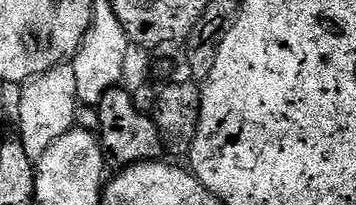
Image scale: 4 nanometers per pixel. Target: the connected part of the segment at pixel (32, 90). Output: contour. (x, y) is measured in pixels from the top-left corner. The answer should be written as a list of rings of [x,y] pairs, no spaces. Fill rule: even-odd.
[[[61,63],[29,81],[21,90],[23,92],[18,102],[21,126],[18,140],[23,144],[26,156],[37,162],[54,140],[73,129],[77,123],[76,112],[80,110],[80,103],[77,98],[76,73],[69,63]]]

